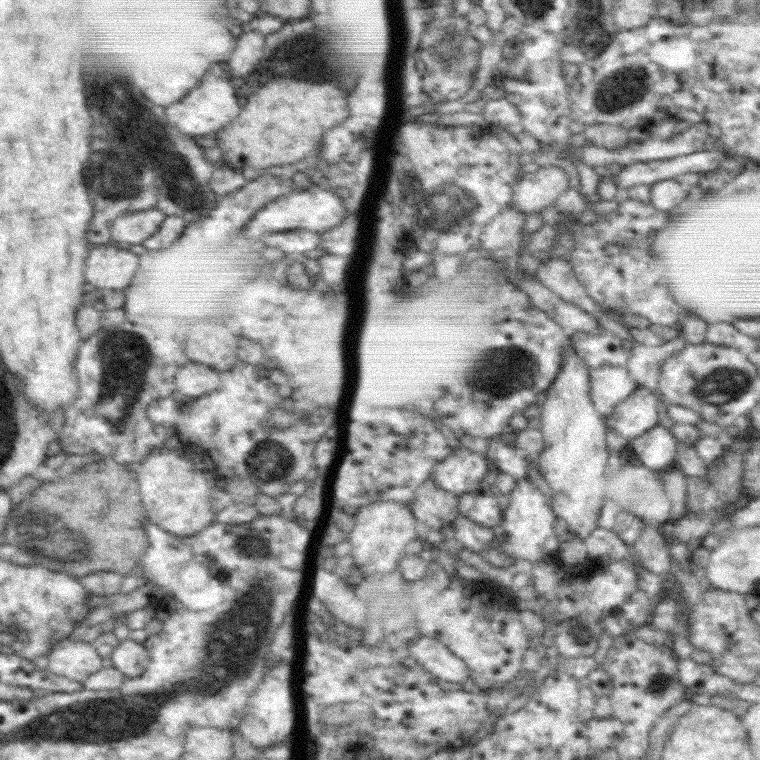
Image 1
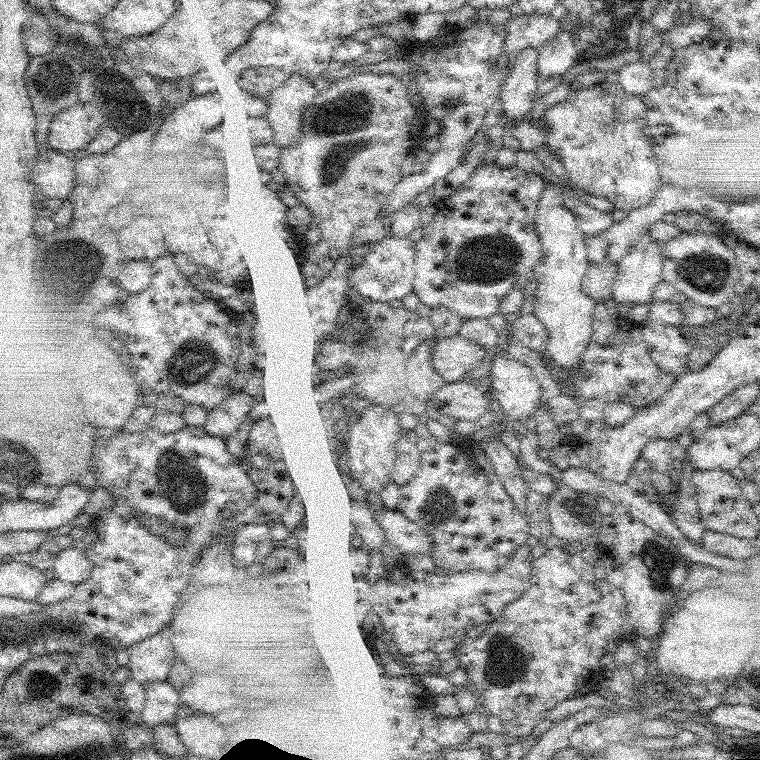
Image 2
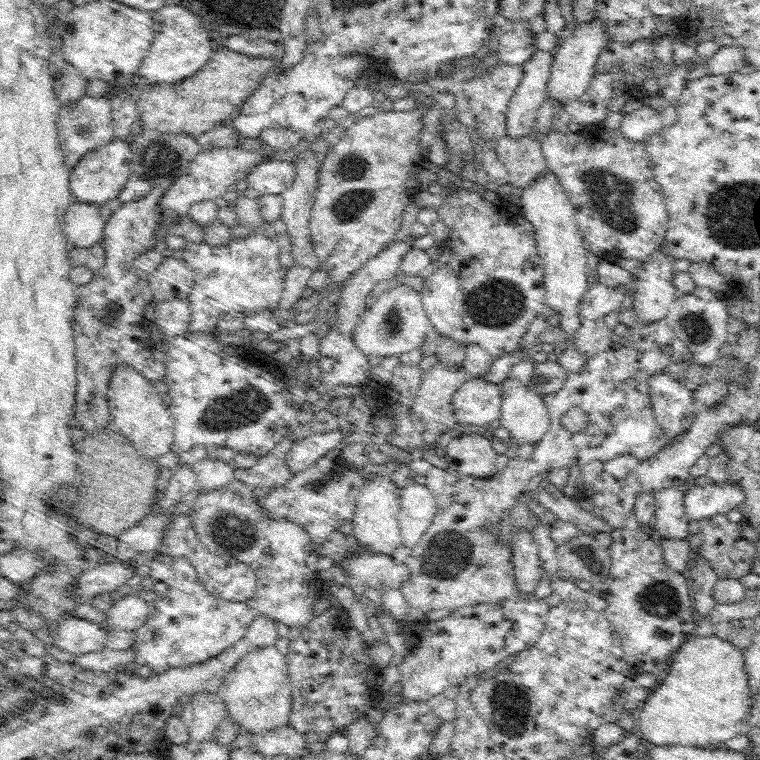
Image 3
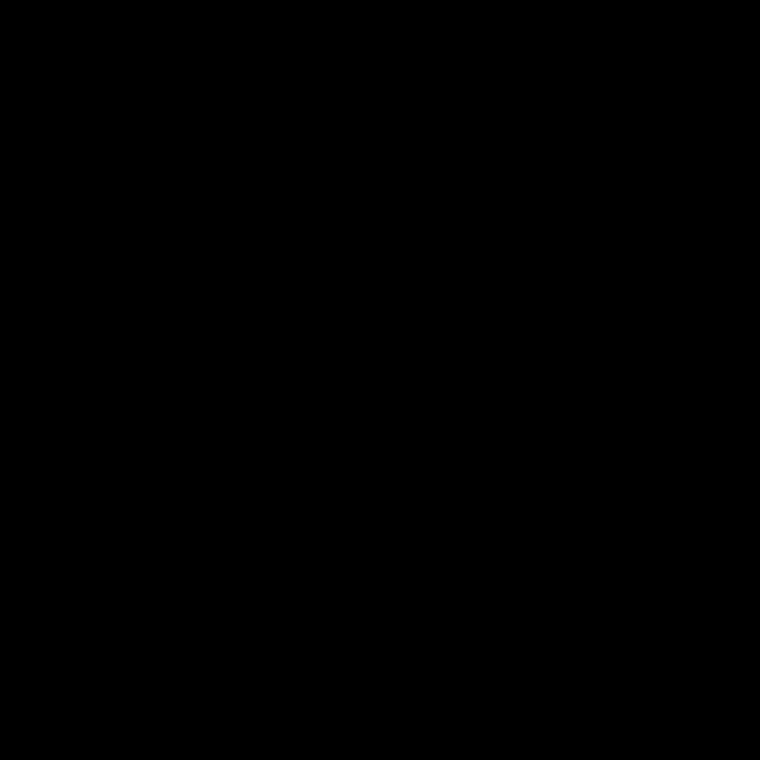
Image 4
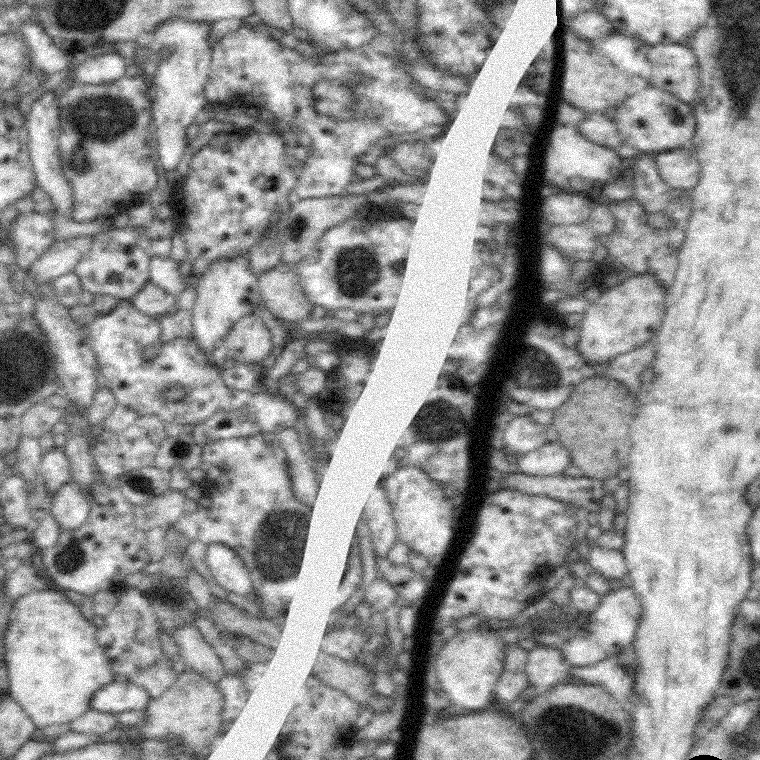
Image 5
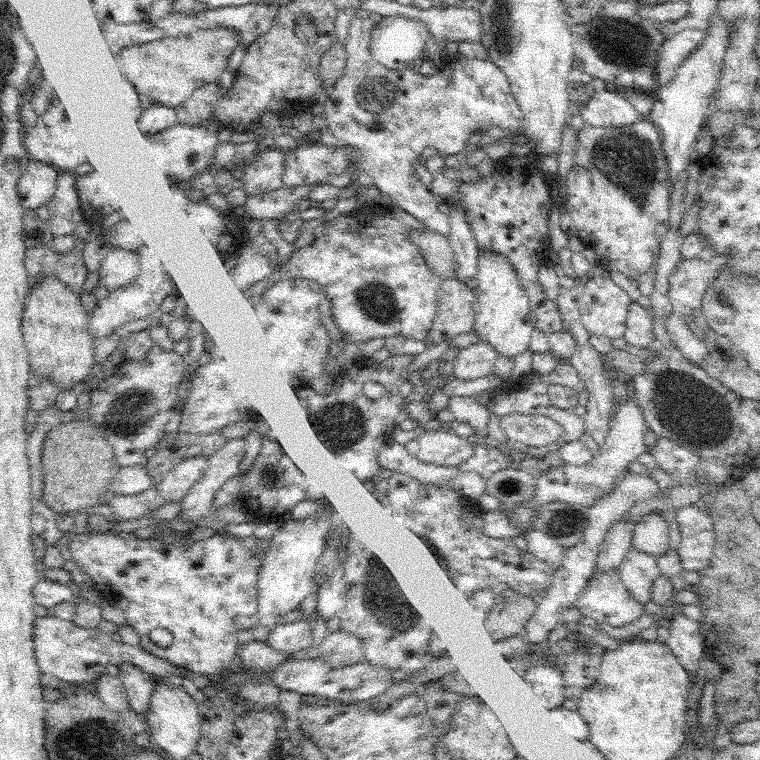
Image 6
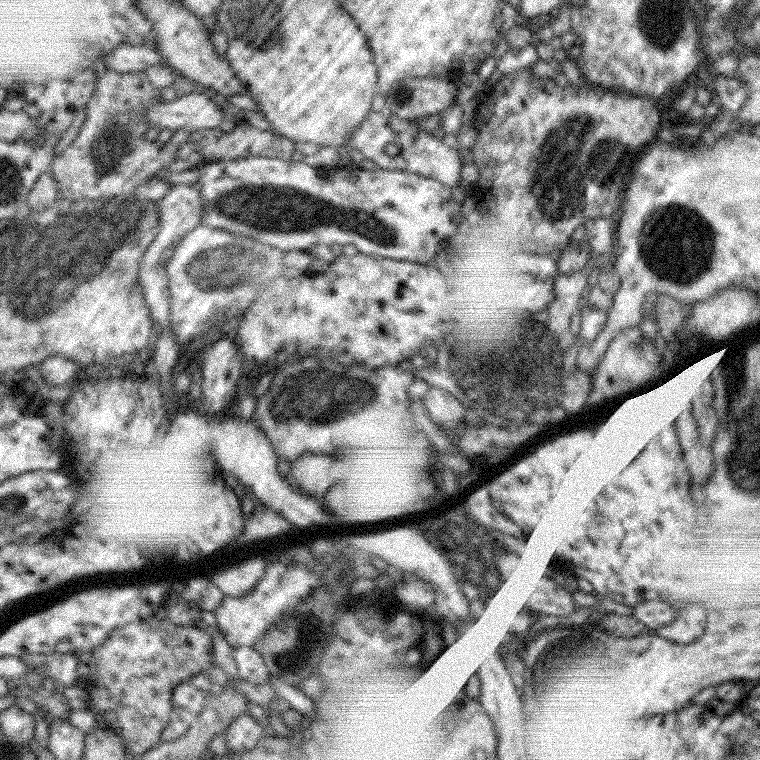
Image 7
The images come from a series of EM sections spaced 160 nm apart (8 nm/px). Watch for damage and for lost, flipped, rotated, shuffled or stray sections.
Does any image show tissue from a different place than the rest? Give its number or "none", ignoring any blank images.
7

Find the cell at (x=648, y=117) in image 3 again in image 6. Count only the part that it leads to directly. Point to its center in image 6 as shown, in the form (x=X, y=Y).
(x=607, y=109)

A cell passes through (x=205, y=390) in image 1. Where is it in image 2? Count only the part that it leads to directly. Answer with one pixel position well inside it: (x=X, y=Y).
(x=136, y=276)

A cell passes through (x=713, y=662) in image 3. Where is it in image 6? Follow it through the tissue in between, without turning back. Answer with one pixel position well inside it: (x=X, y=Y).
(x=636, y=713)

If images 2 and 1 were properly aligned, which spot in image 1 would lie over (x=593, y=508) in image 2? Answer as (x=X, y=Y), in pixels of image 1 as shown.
(x=594, y=624)

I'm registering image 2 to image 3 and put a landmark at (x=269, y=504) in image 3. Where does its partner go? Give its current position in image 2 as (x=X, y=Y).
(x=220, y=460)

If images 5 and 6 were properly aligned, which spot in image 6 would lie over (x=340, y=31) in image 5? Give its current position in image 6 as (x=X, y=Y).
(x=391, y=53)

